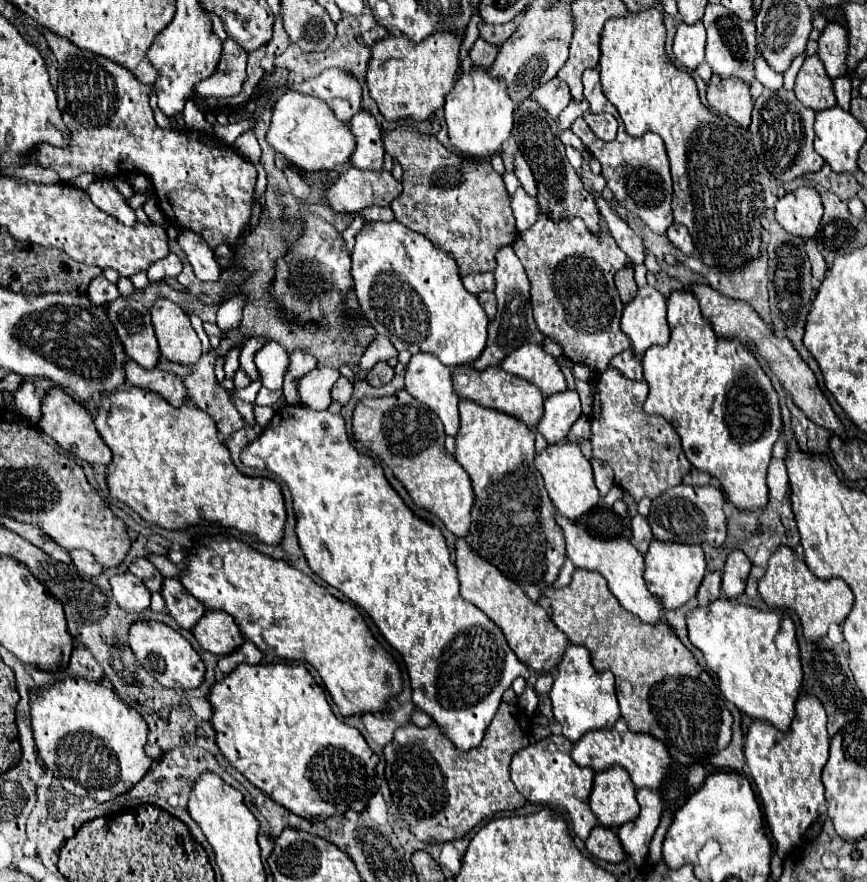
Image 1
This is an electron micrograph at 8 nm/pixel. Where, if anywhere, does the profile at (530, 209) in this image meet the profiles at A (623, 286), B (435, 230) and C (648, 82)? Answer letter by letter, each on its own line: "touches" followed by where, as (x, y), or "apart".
A: apart
B: touches (513, 215)
C: apart

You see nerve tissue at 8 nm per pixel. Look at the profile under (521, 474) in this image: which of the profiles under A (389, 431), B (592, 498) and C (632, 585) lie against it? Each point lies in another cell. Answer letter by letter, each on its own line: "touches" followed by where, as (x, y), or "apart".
A: touches (472, 491)
B: touches (544, 485)
C: touches (562, 534)

